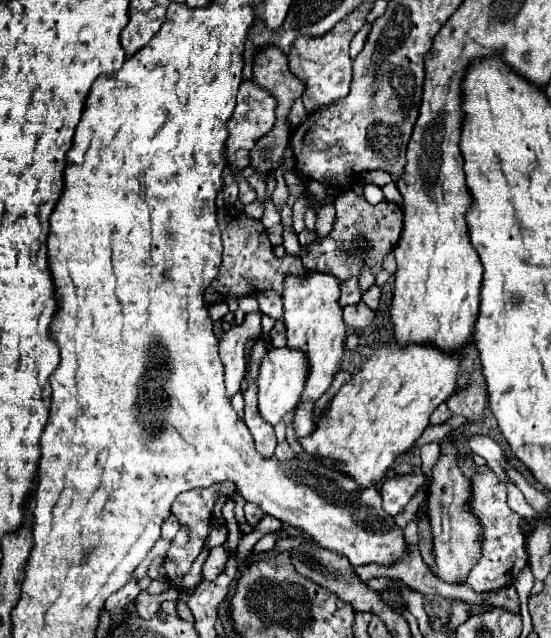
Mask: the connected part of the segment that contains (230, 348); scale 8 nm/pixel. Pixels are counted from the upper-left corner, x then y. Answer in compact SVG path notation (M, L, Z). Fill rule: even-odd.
M260 312L246 314L246 322L242 326L234 324L220 340L220 358L224 364L224 378L226 378L226 396L228 400L240 390L240 382L246 374L244 362L244 344L248 338L260 338Z

